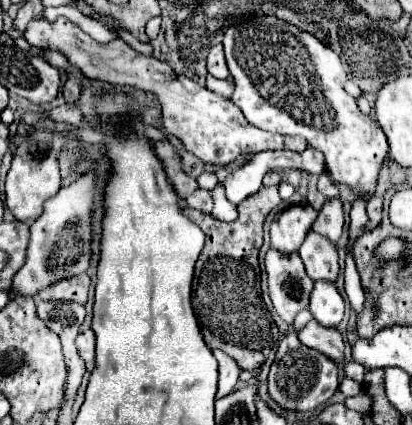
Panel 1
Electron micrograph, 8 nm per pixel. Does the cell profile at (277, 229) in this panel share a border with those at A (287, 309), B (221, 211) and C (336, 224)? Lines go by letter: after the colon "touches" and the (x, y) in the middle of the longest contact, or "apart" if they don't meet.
A: touches (283, 253)
B: apart
C: touches (314, 221)

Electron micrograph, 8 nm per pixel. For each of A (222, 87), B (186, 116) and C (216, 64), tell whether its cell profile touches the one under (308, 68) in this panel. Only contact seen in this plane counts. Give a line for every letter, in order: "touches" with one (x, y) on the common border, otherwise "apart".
A: touches (234, 86)
B: touches (264, 129)
C: touches (225, 59)

